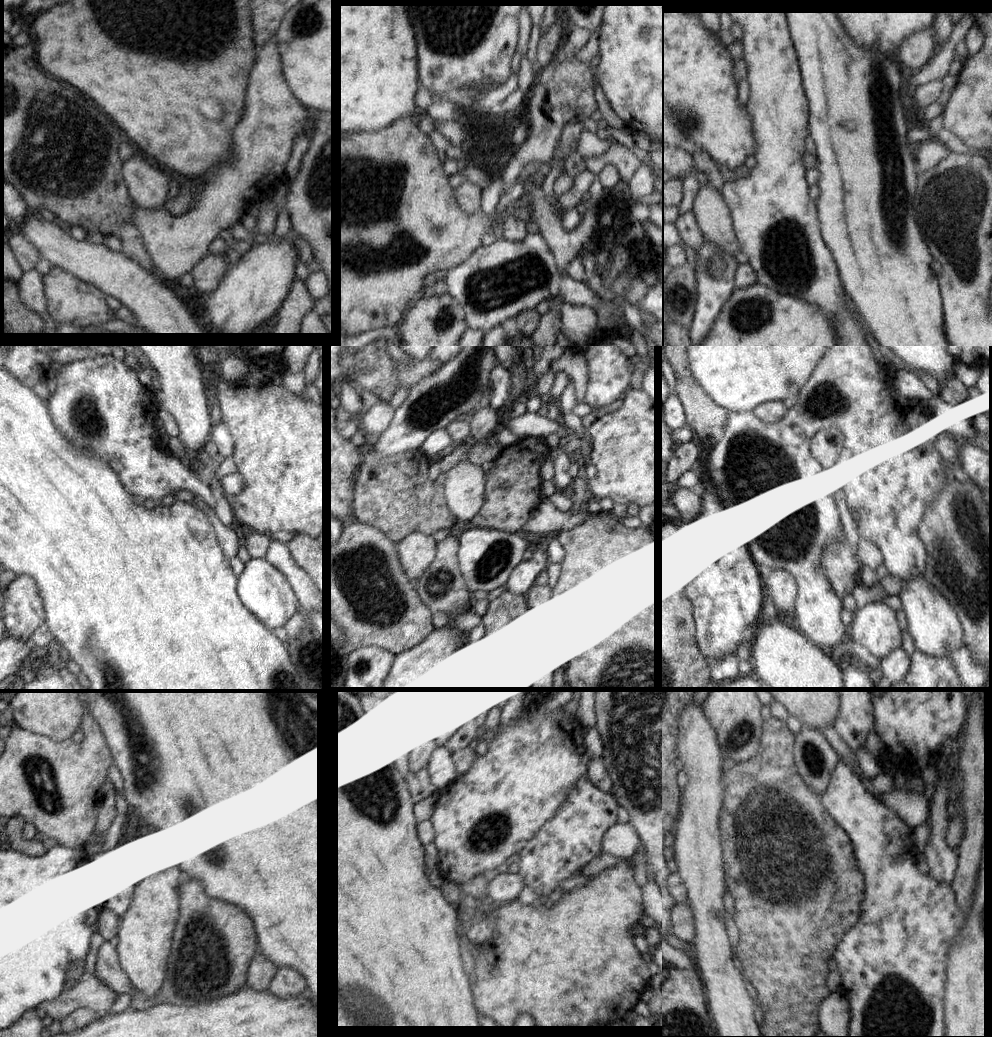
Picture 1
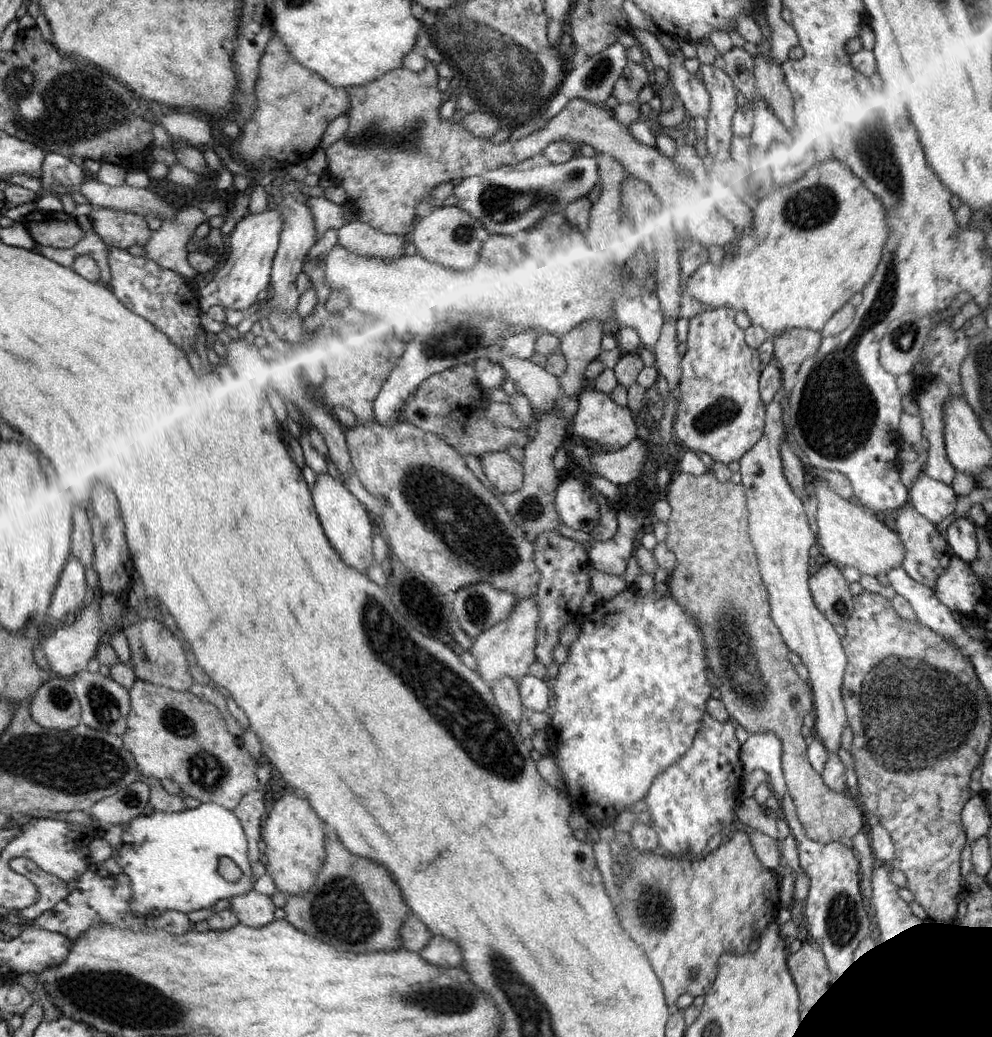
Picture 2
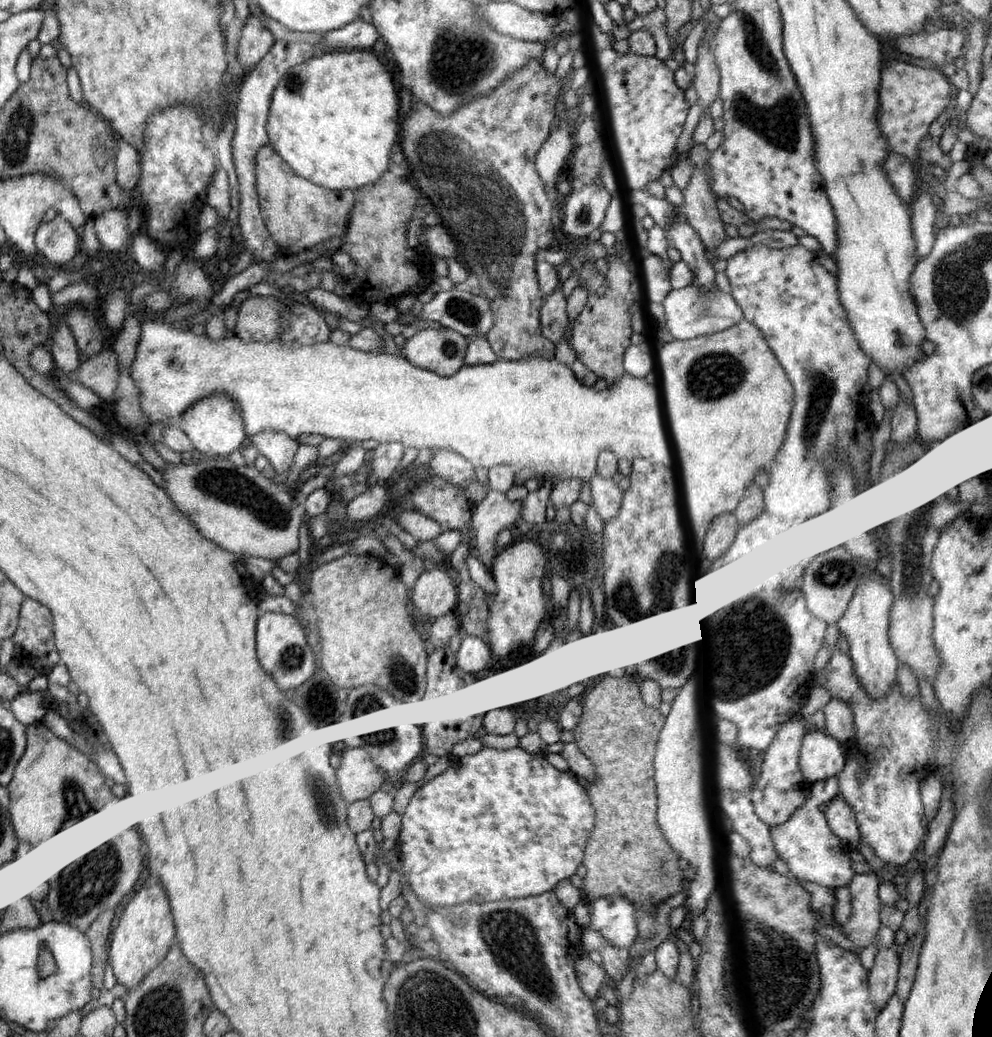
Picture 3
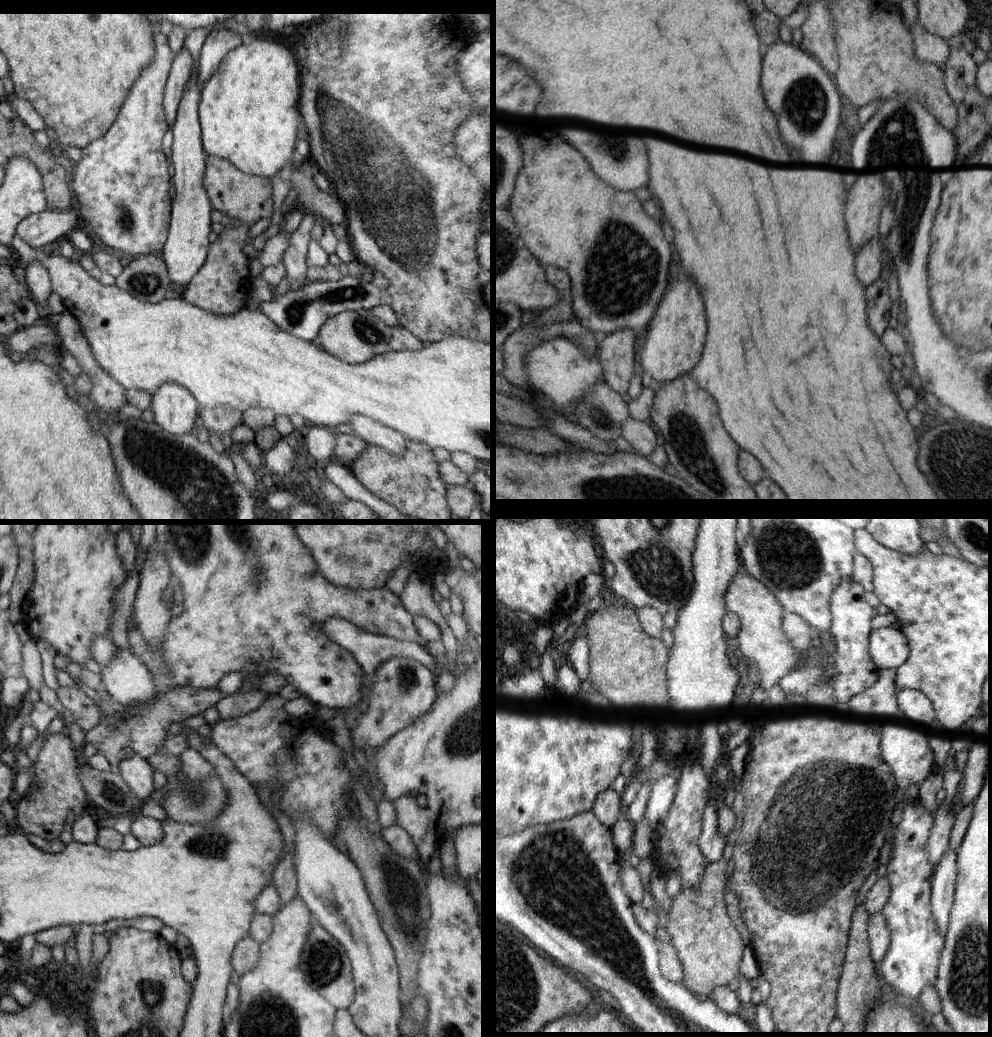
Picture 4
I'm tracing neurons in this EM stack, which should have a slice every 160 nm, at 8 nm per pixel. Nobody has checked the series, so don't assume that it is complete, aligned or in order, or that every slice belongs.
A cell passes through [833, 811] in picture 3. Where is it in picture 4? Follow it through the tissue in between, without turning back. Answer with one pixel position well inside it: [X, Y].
[914, 703]

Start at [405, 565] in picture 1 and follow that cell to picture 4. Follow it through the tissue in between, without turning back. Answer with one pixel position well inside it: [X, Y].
[942, 10]

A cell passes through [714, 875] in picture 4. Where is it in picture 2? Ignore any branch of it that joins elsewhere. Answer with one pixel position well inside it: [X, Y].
[720, 585]

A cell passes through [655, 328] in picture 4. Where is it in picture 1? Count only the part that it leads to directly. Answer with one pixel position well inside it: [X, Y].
[147, 929]

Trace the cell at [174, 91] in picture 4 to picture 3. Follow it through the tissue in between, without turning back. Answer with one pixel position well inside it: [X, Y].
[255, 38]

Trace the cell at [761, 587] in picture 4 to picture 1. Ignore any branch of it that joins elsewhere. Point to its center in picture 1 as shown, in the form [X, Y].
[801, 675]

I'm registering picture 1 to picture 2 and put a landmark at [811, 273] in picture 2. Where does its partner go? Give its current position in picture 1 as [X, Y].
[733, 364]

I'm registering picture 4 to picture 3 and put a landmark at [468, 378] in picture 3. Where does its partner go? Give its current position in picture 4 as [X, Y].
[404, 368]

